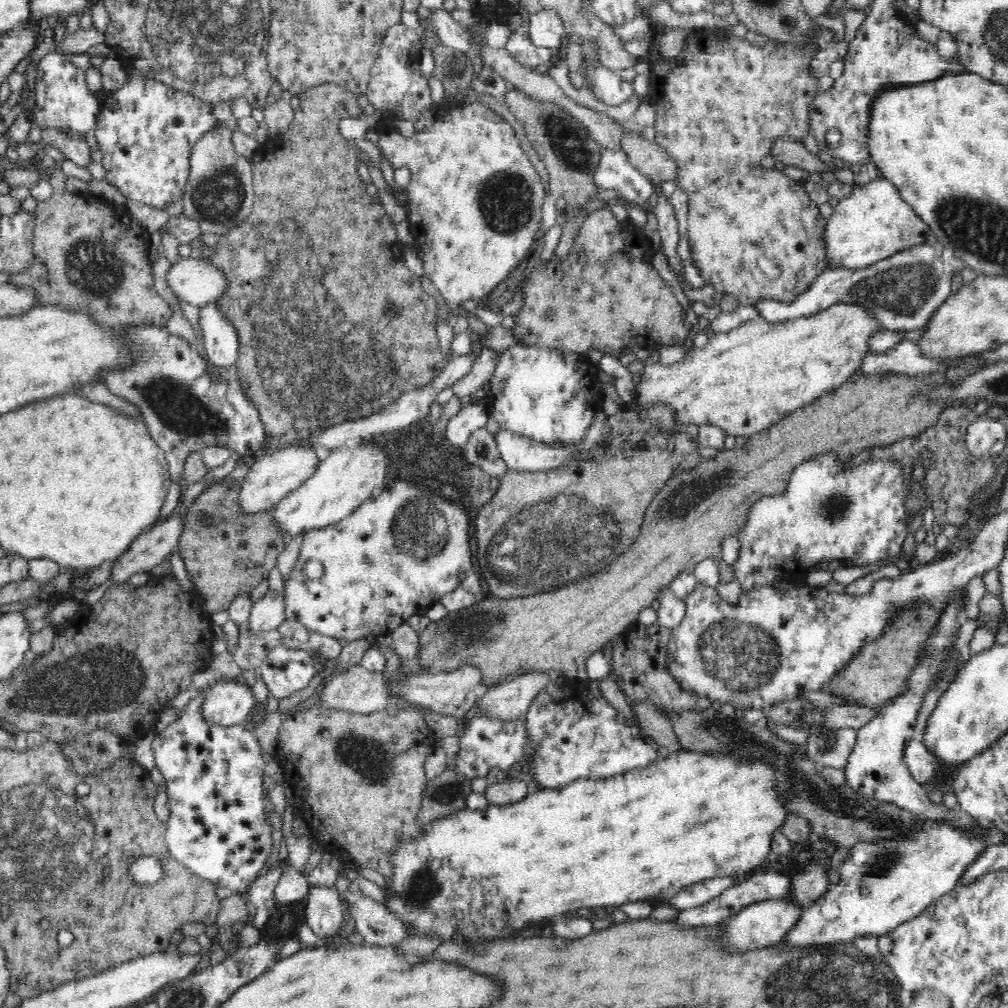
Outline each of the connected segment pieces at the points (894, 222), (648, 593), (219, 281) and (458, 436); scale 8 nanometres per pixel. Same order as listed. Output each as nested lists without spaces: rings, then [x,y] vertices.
[[[879,175],[875,180],[853,187],[850,195],[834,202],[833,214],[827,219],[824,239],[828,247],[829,266],[847,266],[850,269],[870,266],[888,255],[924,243],[931,227],[916,214],[912,206],[900,195],[890,179]]]
[[[964,358],[964,360],[964,363],[962,363],[962,360],[948,360],[948,362],[953,364],[953,367],[950,368],[948,372],[925,375],[918,378],[896,376],[895,374],[862,378],[859,374],[854,373],[842,386],[839,386],[828,395],[819,398],[816,404],[795,410],[790,416],[783,417],[777,423],[771,424],[767,429],[753,434],[741,448],[734,447],[731,450],[724,448],[723,450],[719,450],[716,456],[709,457],[709,460],[707,460],[707,458],[703,458],[700,464],[693,466],[691,469],[681,469],[678,474],[672,475],[668,478],[668,480],[666,480],[666,482],[660,487],[660,490],[653,496],[651,503],[644,511],[639,533],[631,542],[631,545],[628,546],[622,554],[619,554],[614,561],[602,568],[602,570],[598,570],[598,572],[595,572],[590,576],[586,576],[578,581],[567,584],[564,588],[558,588],[558,590],[552,590],[552,592],[540,592],[540,594],[536,594],[536,596],[508,598],[508,600],[500,600],[500,598],[498,598],[496,599],[496,602],[494,602],[495,598],[479,597],[472,606],[466,606],[466,608],[460,608],[458,610],[449,610],[448,614],[446,614],[444,618],[440,618],[440,620],[436,620],[436,622],[434,622],[434,620],[426,620],[423,622],[421,627],[418,628],[418,664],[420,664],[420,668],[422,668],[422,670],[432,670],[438,673],[454,672],[454,670],[460,670],[464,666],[468,665],[475,666],[481,674],[479,680],[481,690],[499,685],[500,683],[508,680],[508,678],[522,676],[530,672],[543,672],[543,674],[548,674],[550,676],[563,674],[572,680],[588,680],[588,675],[586,675],[587,659],[595,651],[602,651],[604,646],[607,646],[612,639],[616,638],[616,636],[621,633],[625,633],[632,623],[638,621],[638,614],[640,614],[640,612],[645,608],[651,607],[652,602],[660,599],[663,591],[667,589],[671,582],[674,581],[681,573],[693,573],[697,564],[706,558],[720,559],[721,549],[719,548],[719,544],[721,543],[721,540],[725,536],[735,536],[737,530],[745,521],[747,508],[761,496],[781,493],[788,484],[789,478],[791,477],[790,473],[795,469],[795,466],[799,462],[813,457],[814,455],[823,453],[824,451],[836,451],[840,458],[851,458],[865,448],[874,446],[886,447],[887,445],[894,444],[894,442],[898,442],[900,438],[914,438],[914,436],[920,436],[926,428],[934,425],[937,416],[942,412],[942,410],[944,410],[944,408],[948,408],[948,406],[946,406],[946,404],[927,404],[927,400],[925,400],[925,390],[932,383],[939,383],[940,381],[950,381],[950,383],[955,383],[962,375],[973,373],[980,367],[984,367],[984,365],[980,365],[976,359],[972,361],[972,358]]]
[[[180,257],[170,266],[166,284],[176,298],[197,307],[213,303],[225,289],[225,276],[204,258]]]
[[[485,399],[470,402],[468,406],[462,407],[458,414],[449,418],[444,431],[446,439],[456,448],[462,448],[474,431],[487,426],[490,417],[491,412],[486,408]]]

